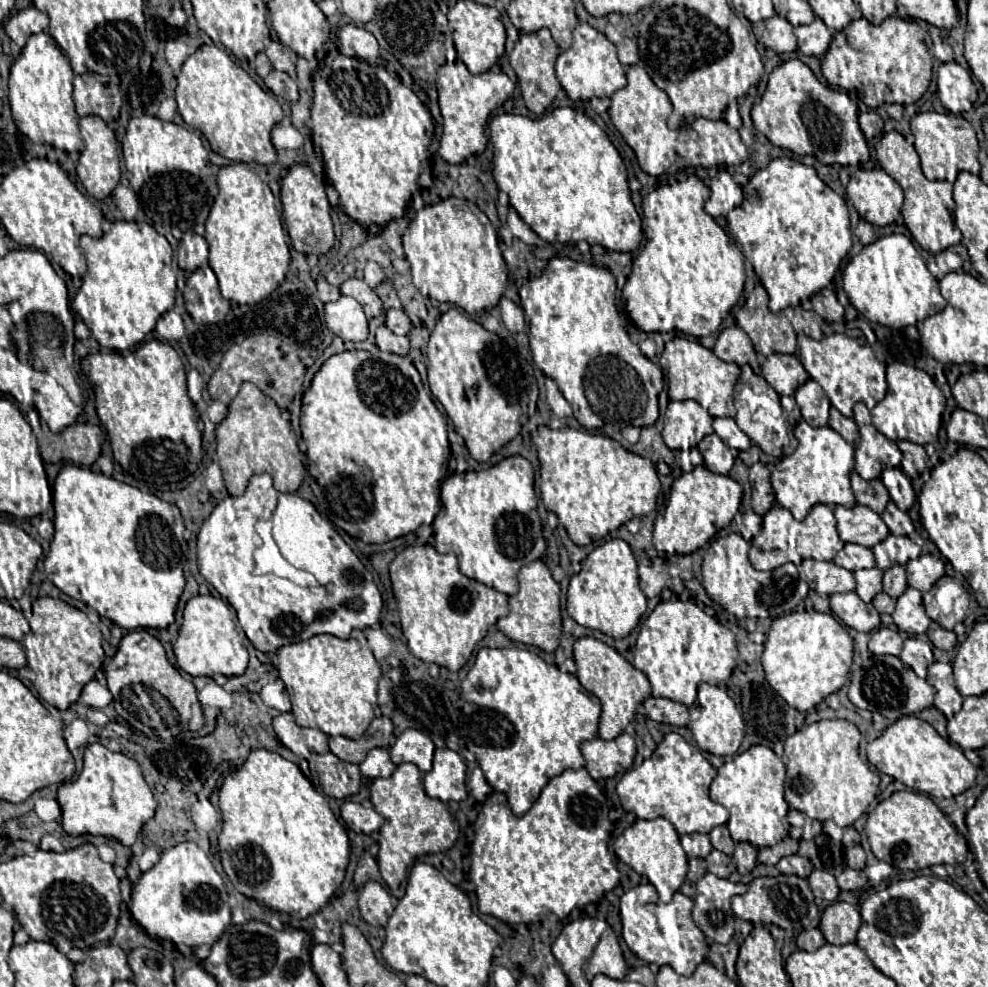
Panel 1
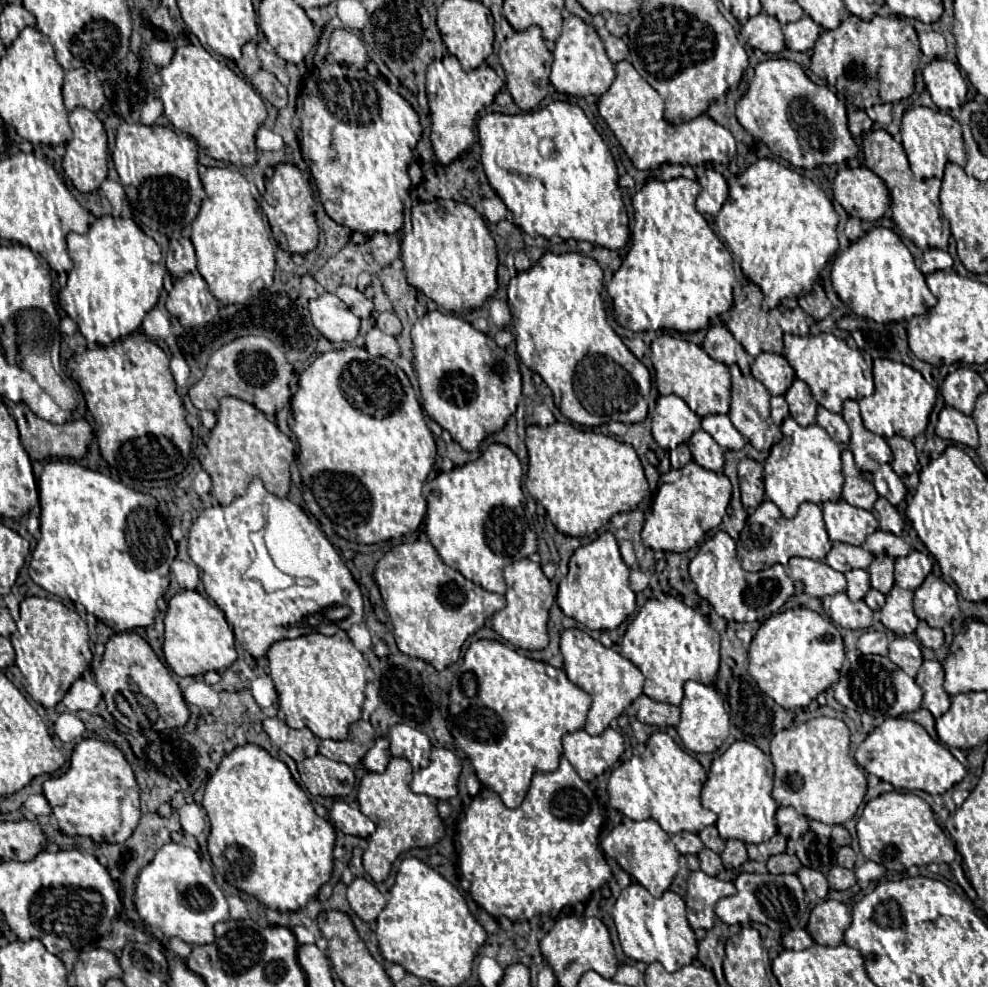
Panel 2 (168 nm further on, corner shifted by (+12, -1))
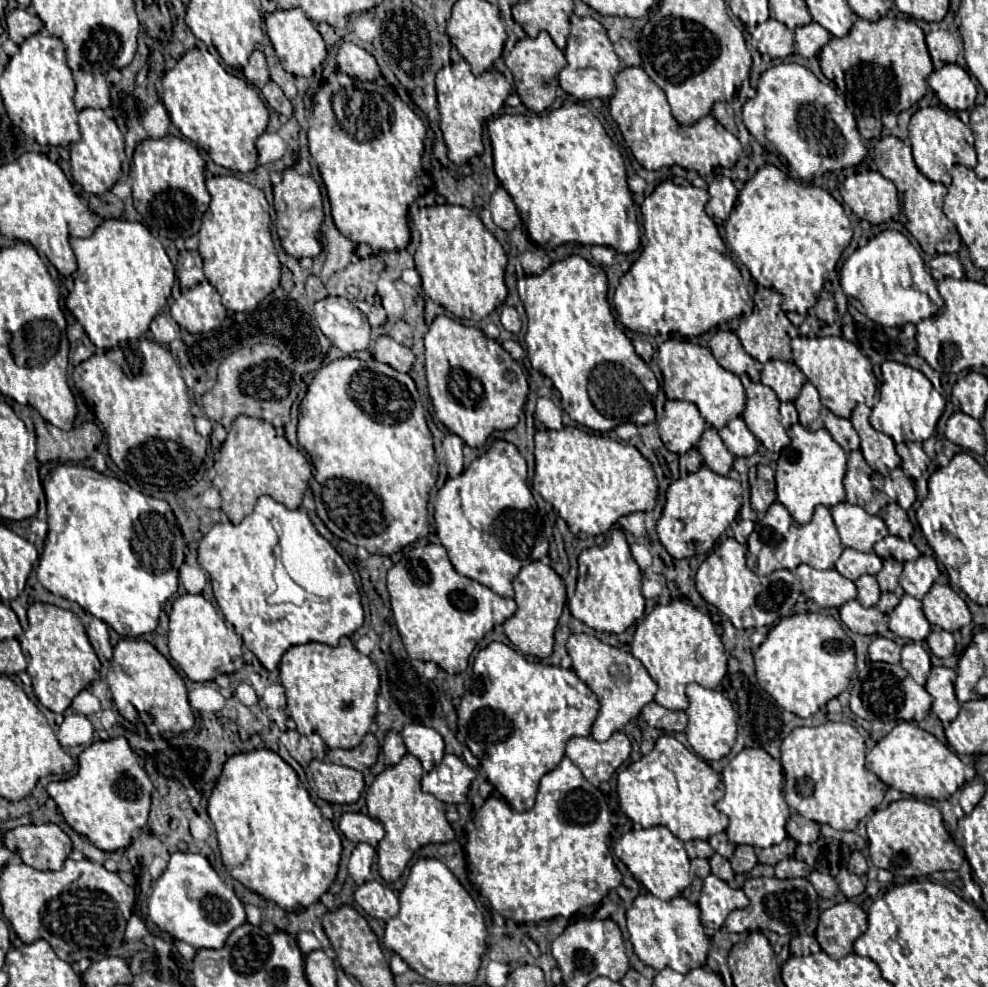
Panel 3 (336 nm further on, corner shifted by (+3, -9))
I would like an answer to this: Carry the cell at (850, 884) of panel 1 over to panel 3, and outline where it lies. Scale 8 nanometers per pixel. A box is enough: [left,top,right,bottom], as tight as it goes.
[836,869,864,899]

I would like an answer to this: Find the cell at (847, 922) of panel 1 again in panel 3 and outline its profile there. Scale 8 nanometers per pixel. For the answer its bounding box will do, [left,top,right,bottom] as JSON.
[816,901,868,959]

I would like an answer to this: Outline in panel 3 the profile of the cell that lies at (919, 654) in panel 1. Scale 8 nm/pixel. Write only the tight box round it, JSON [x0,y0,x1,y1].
[900,643,930,685]

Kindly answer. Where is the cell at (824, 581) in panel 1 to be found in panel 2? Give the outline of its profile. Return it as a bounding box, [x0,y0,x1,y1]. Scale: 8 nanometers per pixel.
[789,557,847,597]

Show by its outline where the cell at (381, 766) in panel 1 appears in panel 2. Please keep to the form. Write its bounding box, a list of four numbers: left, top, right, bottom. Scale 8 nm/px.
[363,737,389,773]

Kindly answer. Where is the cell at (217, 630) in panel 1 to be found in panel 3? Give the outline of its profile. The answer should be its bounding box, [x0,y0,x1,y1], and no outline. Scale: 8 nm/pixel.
[168,593,244,681]

